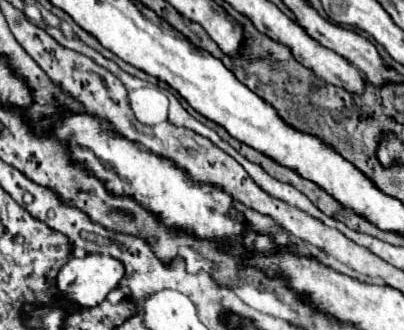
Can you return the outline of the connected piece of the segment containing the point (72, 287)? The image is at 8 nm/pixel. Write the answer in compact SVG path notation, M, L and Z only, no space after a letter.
M110 255L72 257L58 273L60 295L76 301L80 307L96 307L118 287L124 277L124 265Z

